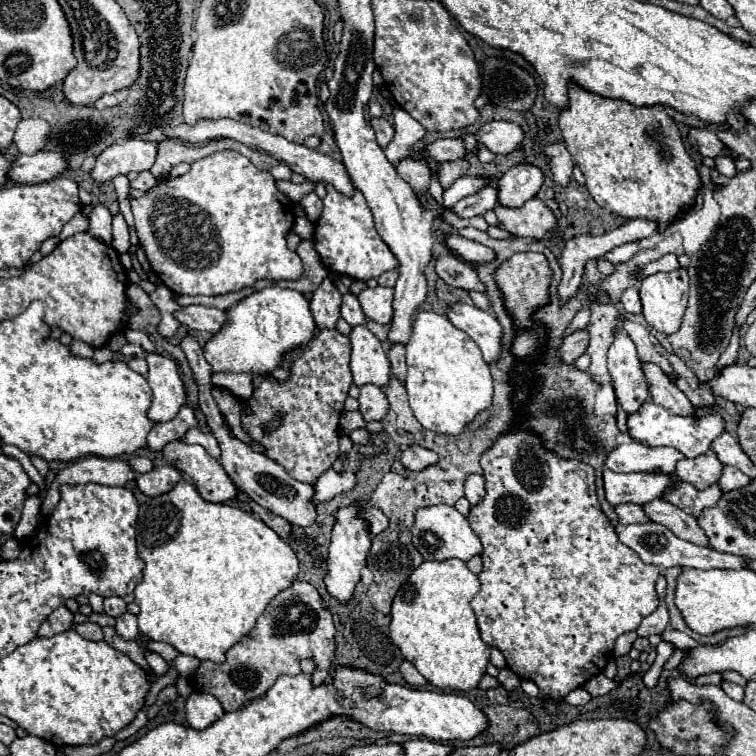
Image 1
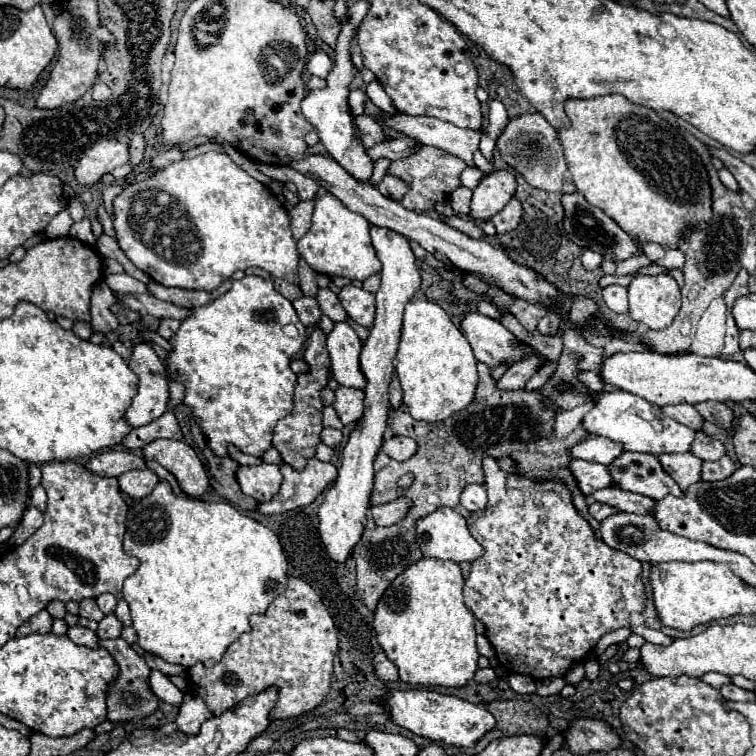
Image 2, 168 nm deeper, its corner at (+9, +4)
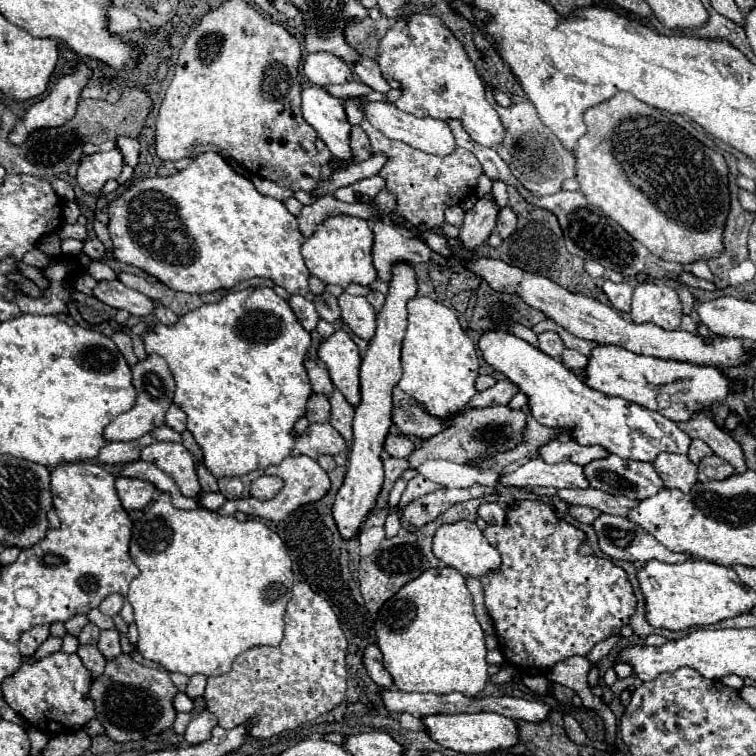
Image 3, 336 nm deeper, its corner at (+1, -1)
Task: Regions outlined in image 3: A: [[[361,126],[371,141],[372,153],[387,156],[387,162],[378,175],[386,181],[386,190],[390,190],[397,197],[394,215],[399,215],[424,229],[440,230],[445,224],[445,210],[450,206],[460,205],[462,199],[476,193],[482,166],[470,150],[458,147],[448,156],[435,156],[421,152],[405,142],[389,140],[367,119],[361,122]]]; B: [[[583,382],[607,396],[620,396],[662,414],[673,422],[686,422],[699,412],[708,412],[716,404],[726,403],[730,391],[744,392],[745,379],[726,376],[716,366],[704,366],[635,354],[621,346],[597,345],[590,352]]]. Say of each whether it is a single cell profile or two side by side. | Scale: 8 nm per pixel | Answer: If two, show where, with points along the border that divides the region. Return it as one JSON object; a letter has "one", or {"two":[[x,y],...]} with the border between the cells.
{"A":"one","B":"one"}

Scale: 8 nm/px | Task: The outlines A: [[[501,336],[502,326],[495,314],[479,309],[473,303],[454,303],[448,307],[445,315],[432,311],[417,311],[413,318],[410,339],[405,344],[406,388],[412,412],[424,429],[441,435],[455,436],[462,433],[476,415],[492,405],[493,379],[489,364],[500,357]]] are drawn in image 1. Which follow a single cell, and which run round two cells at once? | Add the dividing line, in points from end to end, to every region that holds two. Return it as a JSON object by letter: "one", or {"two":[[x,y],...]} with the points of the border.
{"A":{"two":[[444,316],[475,342],[482,357],[489,363]]}}

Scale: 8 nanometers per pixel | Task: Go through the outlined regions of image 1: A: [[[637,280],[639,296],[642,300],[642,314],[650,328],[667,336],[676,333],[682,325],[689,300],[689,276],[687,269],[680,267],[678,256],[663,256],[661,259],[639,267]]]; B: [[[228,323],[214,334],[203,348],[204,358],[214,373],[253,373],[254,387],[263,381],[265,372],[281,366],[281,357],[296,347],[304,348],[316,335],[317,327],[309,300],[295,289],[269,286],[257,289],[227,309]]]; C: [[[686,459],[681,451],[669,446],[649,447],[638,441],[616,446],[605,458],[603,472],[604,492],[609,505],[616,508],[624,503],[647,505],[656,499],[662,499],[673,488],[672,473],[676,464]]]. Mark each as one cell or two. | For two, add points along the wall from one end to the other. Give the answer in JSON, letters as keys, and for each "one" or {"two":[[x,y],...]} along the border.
{"A":{"two":[[679,267],[673,270],[649,274],[639,281]]},"B":"one","C":{"two":[[605,468],[610,468],[616,472],[658,471],[670,474]]}}

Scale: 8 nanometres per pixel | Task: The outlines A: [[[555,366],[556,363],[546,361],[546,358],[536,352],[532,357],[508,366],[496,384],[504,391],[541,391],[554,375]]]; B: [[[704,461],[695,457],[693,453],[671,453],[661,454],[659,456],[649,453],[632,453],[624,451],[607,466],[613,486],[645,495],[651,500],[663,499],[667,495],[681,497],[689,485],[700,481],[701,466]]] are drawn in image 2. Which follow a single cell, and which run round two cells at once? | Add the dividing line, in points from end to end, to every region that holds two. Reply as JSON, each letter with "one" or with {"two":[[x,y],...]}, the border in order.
{"A":{"two":[[546,361],[524,384],[524,388]]},"B":{"two":[[657,456],[656,459],[660,466],[683,491]]}}

